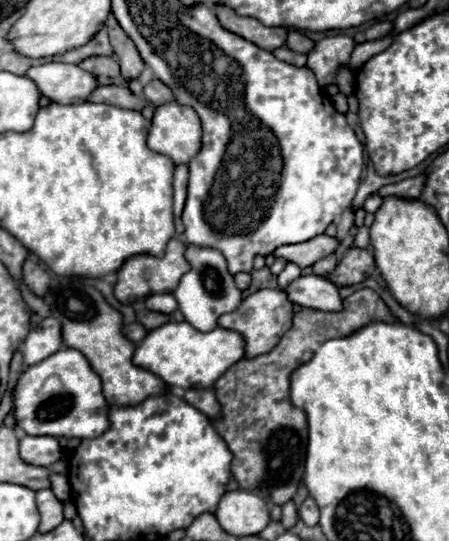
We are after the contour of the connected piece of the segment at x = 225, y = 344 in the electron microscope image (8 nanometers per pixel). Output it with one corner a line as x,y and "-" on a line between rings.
168,321
152,331
136,345
132,363
148,369
150,373
158,375
168,387
174,389
208,389
214,385
216,377
224,373
230,365
240,361
244,355
244,341
236,331
216,327
208,333
202,333
188,325
186,321

